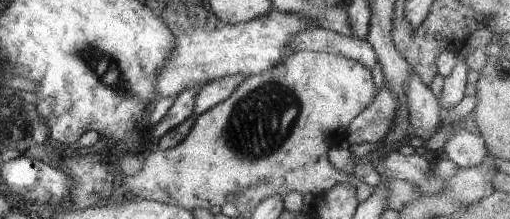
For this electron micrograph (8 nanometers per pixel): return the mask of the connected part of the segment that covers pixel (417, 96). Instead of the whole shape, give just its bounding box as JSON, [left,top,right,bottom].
[406,71,443,156]

